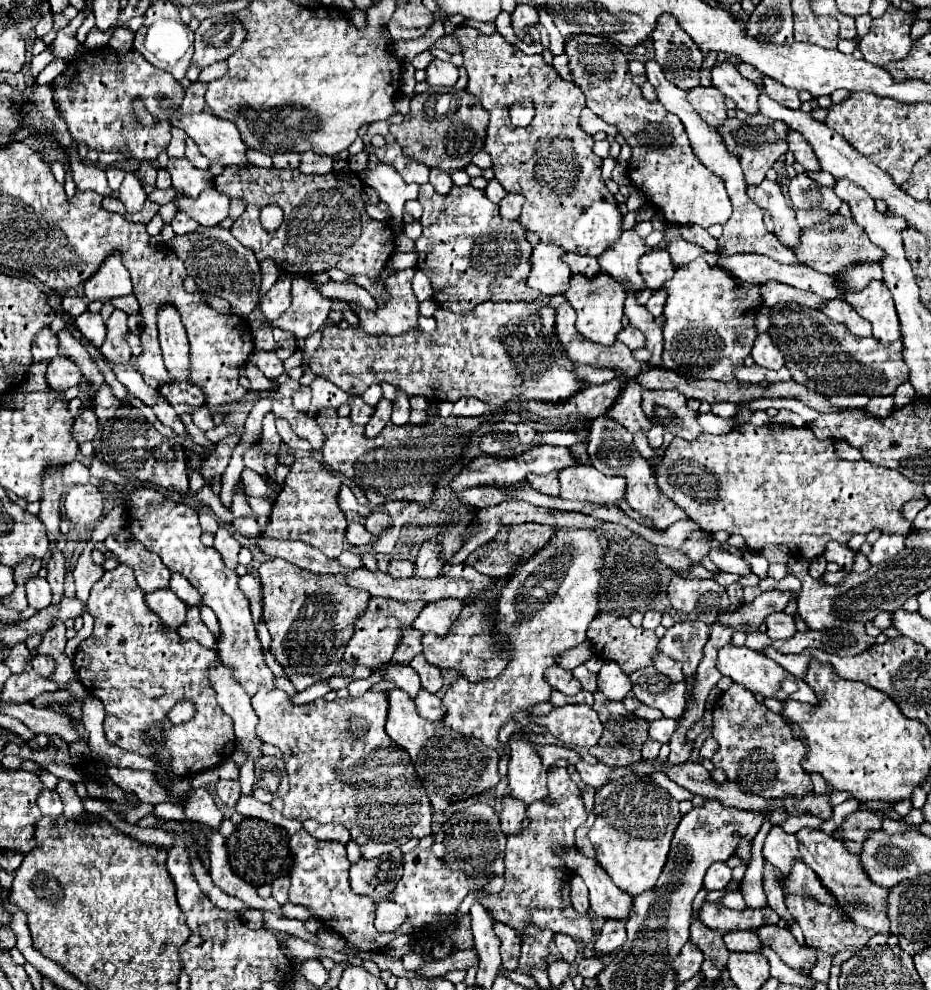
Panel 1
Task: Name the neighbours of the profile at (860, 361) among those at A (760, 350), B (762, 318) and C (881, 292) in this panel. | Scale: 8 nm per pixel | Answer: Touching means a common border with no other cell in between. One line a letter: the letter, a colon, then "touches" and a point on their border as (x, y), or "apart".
A: touches (777, 347)
B: touches (770, 320)
C: touches (886, 343)

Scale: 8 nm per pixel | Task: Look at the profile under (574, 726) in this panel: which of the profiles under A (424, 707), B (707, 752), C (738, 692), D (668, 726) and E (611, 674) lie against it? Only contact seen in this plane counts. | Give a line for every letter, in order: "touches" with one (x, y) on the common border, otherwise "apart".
A: apart
B: apart
C: apart
D: apart
E: apart

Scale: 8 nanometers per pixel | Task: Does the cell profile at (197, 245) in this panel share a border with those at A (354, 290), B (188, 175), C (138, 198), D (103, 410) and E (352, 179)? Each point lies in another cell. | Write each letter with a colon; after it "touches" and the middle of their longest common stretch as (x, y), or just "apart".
A: apart
B: apart
C: apart
D: apart
E: touches (244, 245)

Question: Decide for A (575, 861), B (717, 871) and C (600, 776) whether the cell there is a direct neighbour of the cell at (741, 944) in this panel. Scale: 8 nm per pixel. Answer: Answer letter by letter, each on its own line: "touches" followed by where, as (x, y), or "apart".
A: apart
B: apart
C: apart

